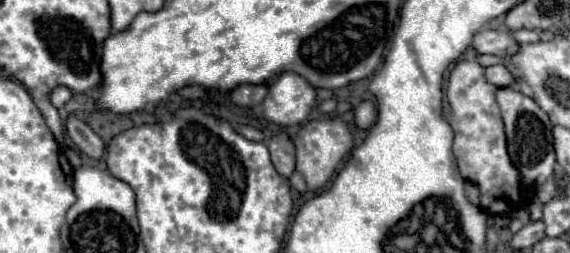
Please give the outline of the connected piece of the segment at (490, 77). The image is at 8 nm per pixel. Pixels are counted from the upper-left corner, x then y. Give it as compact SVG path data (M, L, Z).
M502 64L486 68L486 80L492 82L494 86L500 86L500 88L502 88L502 86L510 86L510 84L514 84L514 78L512 78L510 70L508 70L506 66L502 66Z

